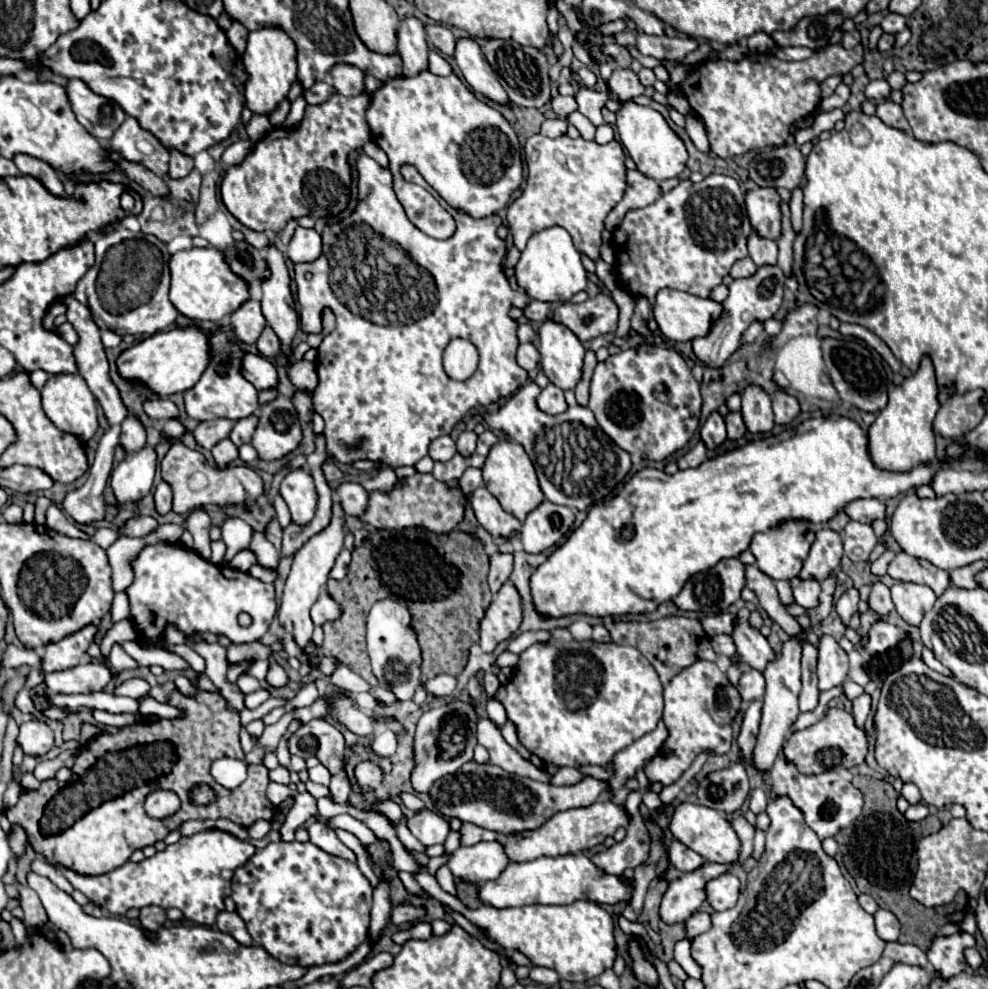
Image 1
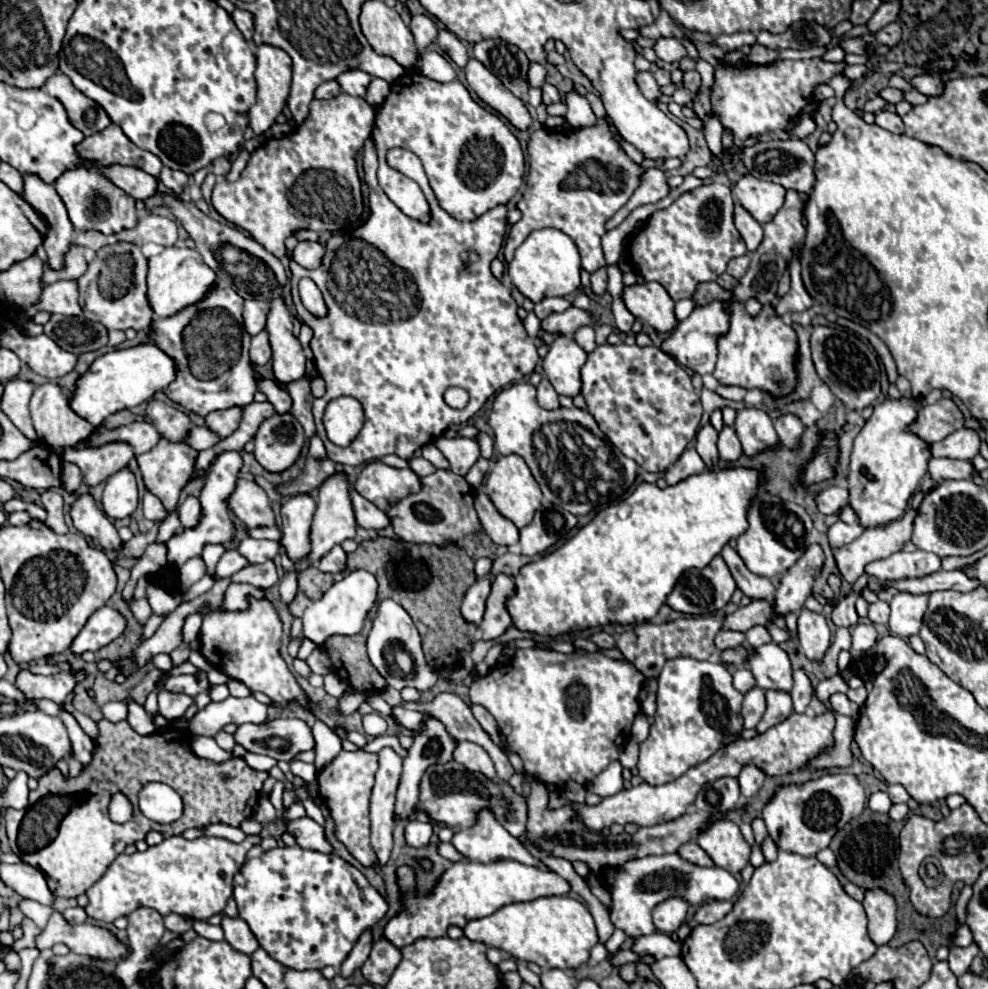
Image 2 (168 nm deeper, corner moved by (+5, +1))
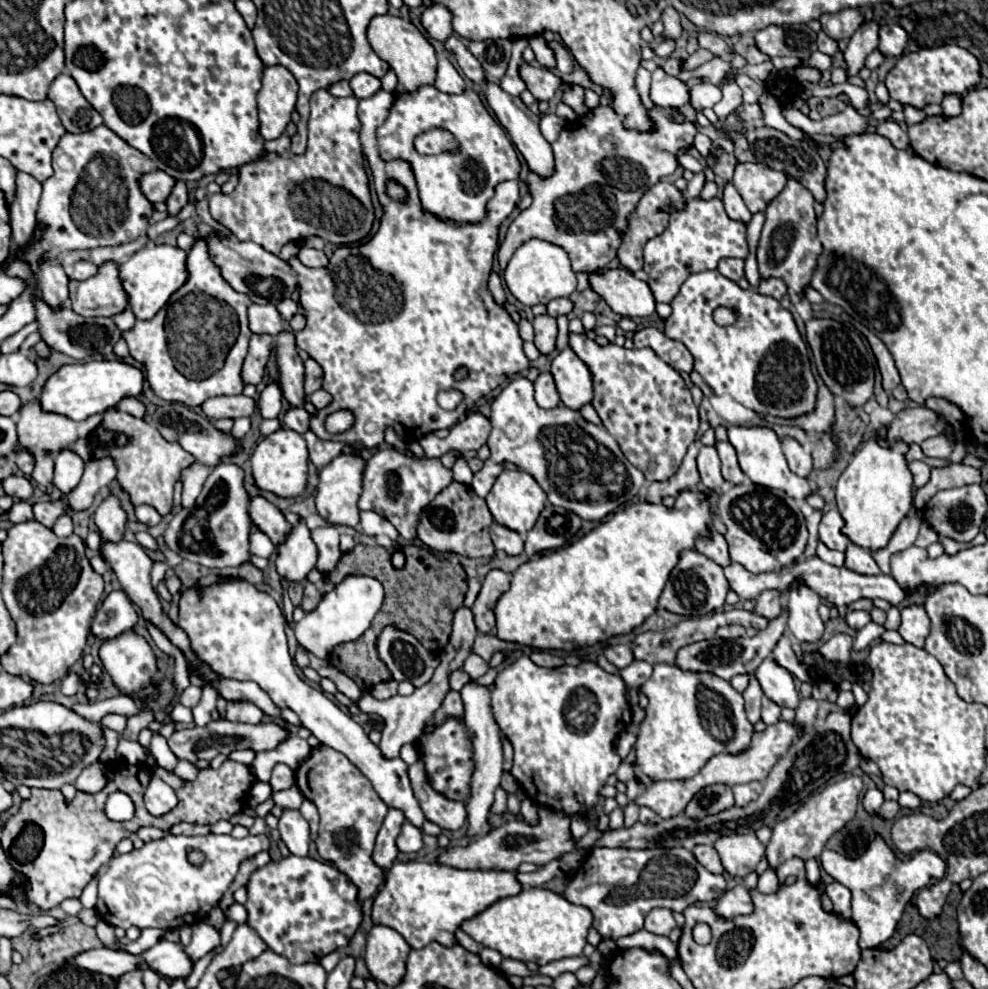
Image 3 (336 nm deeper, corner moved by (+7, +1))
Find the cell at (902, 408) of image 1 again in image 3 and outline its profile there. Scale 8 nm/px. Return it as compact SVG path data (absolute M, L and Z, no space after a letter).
M882 425L870 439L862 443L862 447L854 453L852 461L840 475L836 487L838 509L846 521L842 531L850 537L852 543L870 551L884 547L896 531L898 523L912 509L914 477L906 461L908 445L904 441L888 441L888 447L882 447L878 439L886 441L886 431L888 425Z

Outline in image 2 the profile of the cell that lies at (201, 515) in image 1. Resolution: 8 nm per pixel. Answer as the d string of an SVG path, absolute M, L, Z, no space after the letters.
M188 497L180 507L180 521L184 527L194 527L194 523L198 523L198 515L200 515L200 503L198 497Z

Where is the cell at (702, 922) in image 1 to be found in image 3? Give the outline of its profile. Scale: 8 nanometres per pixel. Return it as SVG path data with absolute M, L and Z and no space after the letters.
M736 885L716 901L714 913L722 919L732 919L736 915L748 915L752 913L752 899L748 895L748 889L744 885Z

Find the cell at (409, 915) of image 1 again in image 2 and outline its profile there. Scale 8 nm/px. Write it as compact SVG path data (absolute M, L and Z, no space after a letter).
M298 845L276 847L256 859L246 861L234 877L234 899L238 903L240 917L248 923L260 947L278 963L298 971L324 969L326 965L338 969L358 937L366 929L374 927L388 911L388 903L384 901L384 897L356 867L336 855L306 851Z

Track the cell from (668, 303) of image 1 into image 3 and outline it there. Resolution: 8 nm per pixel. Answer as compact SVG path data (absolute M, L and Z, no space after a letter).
M610 269L604 271L602 275L590 273L590 287L610 305L614 313L620 313L622 317L650 317L656 309L656 301L652 299L652 289L648 287L646 281L636 279L630 271L626 269Z

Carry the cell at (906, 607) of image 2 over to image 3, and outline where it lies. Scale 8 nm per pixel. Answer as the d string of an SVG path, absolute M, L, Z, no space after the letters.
M906 605L900 609L902 621L898 627L898 633L904 637L904 641L916 645L916 647L924 647L924 639L930 631L930 619L924 611L922 605Z

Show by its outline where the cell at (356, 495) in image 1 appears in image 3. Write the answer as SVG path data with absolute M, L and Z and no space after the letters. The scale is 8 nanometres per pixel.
M360 511L360 529L366 535L380 535L380 533L384 533L390 539L398 537L398 531L392 527L392 523L388 523L388 519L380 517L374 511Z

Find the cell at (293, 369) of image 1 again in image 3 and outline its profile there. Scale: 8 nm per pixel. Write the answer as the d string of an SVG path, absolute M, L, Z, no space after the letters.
M324 389L314 391L314 393L312 393L308 399L310 399L310 403L312 403L316 409L322 409L322 407L326 407L326 405L332 401L330 393L328 393L328 391L324 391Z

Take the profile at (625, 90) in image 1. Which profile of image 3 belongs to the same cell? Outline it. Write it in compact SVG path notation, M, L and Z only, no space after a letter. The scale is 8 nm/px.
M658 67L652 73L650 99L658 107L680 107L688 103L688 87L676 77L666 75L664 69Z

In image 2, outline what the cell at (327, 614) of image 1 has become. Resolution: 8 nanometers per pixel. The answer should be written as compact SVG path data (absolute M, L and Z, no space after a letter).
M356 569L350 575L346 575L344 579L336 581L322 599L308 603L306 611L304 611L304 637L310 639L314 645L322 647L326 643L328 637L332 635L358 635L364 627L364 621L370 613L370 609L374 607L378 597L378 581L372 573L364 571L364 569Z

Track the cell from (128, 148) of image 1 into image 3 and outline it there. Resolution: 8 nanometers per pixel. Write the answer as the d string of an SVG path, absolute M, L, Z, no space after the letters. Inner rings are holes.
M100 125L92 131L78 133L78 135L66 133L54 151L52 167L54 167L54 175L42 183L44 191L42 191L40 207L36 213L38 227L34 231L34 243L22 251L24 259L32 265L34 271L40 259L56 259L62 251L92 249L92 247L102 247L102 245L120 245L120 243L128 243L136 239L138 235L146 231L148 219L152 215L152 203L144 199L138 179L142 173L154 171L156 165L144 153L136 151L124 139L120 139L114 131L110 131L106 125ZM90 163L96 163L100 171L90 173L88 171Z

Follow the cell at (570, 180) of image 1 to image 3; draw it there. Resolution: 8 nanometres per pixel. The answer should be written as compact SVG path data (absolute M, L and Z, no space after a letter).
M610 105L596 107L578 117L578 127L576 123L564 127L560 137L552 143L554 173L550 177L528 173L532 205L510 223L506 239L498 249L500 267L506 269L514 249L532 237L564 247L576 273L592 273L598 267L606 267L616 257L620 245L618 231L626 227L626 217L634 211L638 199L656 181L672 175L678 167L676 153L692 145L696 125L670 121L668 113L672 111L676 109L656 107L650 111L658 127L654 133L624 129Z

